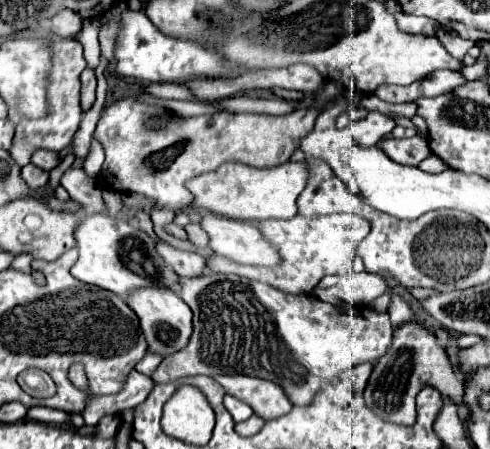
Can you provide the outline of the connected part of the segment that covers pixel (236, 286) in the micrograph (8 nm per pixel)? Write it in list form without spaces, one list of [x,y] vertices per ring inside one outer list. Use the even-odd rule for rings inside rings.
[[[203,274],[203,276],[197,276],[197,278],[183,278],[179,280],[179,298],[191,308],[193,312],[193,334],[189,338],[189,344],[169,356],[169,358],[163,358],[163,362],[159,364],[159,368],[153,372],[153,380],[155,382],[169,382],[169,380],[175,380],[175,378],[183,378],[183,376],[197,376],[197,374],[205,374],[205,376],[217,376],[217,374],[247,374],[247,376],[257,376],[257,378],[265,378],[265,380],[271,380],[271,382],[277,382],[285,394],[289,396],[289,400],[297,406],[303,406],[303,404],[309,404],[313,400],[313,394],[319,390],[319,386],[327,380],[331,380],[333,376],[337,376],[339,372],[343,370],[351,370],[353,366],[361,364],[361,362],[375,362],[377,358],[381,358],[381,354],[385,354],[385,350],[389,350],[391,342],[393,342],[393,326],[391,326],[391,320],[389,320],[389,314],[387,312],[377,312],[370,307],[360,307],[360,313],[349,314],[349,312],[341,312],[339,306],[333,306],[329,302],[321,302],[309,294],[285,294],[281,290],[275,290],[273,286],[269,284],[263,284],[263,282],[257,282],[257,280],[249,280],[249,278],[243,278],[243,276],[237,276],[237,274]]]

